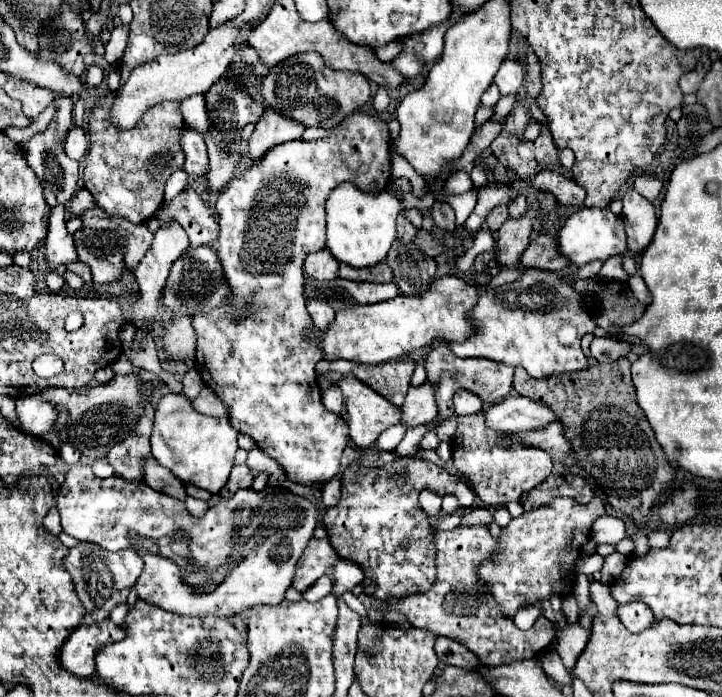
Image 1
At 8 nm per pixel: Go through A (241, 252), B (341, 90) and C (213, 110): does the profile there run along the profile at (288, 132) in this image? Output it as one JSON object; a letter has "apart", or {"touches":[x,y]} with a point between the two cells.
{"A":{"touches":[276,145]},"B":{"touches":[286,116]},"C":{"touches":[260,116]}}

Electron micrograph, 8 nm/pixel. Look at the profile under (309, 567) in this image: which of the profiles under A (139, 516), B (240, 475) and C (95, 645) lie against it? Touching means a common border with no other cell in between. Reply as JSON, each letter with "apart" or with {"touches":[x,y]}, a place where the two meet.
{"A":{"touches":[298,560]},"B":"apart","C":"apart"}

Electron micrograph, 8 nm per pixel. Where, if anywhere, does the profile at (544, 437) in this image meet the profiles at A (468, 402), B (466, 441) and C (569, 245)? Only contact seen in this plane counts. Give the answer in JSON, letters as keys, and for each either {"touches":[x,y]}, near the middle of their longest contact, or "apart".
{"A":"apart","B":{"touches":[535,446]},"C":"apart"}

